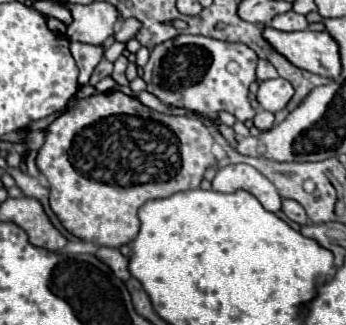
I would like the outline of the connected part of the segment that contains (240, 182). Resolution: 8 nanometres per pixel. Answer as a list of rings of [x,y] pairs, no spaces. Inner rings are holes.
[[[235,164],[217,170],[217,176],[213,178],[213,190],[215,192],[245,190],[251,192],[267,212],[275,214],[281,210],[281,198],[277,194],[277,188],[249,164]]]

